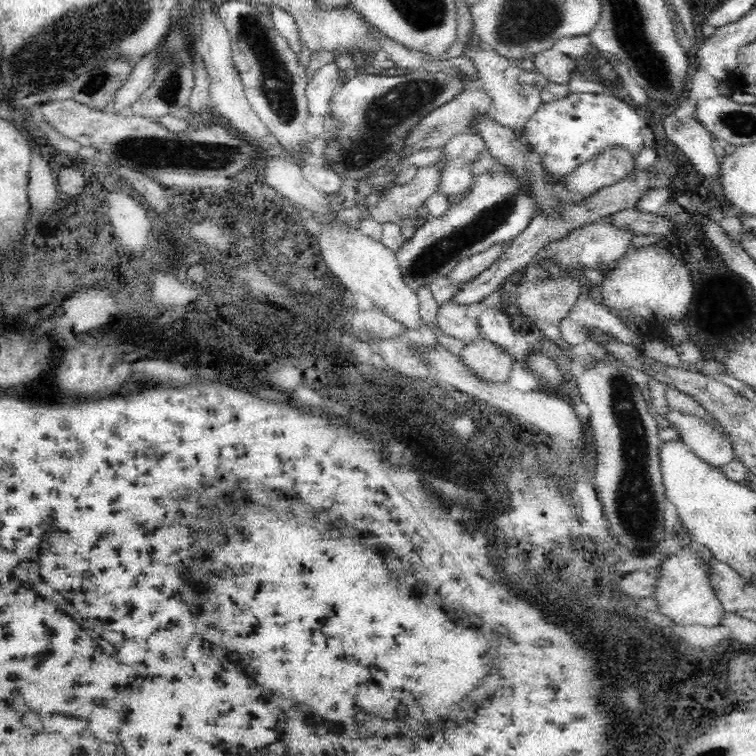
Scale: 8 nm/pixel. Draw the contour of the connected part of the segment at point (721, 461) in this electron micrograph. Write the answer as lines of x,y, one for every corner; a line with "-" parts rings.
671,411
668,420
680,432
680,438
690,450
716,468
722,468
734,459
733,449
715,430
701,419

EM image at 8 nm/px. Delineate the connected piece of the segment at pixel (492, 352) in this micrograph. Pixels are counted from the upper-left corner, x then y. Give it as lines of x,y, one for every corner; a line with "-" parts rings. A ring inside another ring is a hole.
487,338
464,343
458,351
460,362
482,382
502,384
513,369
513,360

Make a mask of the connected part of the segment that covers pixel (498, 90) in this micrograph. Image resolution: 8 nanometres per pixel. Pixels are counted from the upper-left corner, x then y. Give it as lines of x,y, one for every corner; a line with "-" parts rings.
466,45
463,54
468,56
477,68
481,80
476,86
483,88
492,97
494,108
492,119
500,126
511,130
516,137
522,138
526,123
542,104
540,94
546,88
549,80
534,70
529,71
514,67
506,57
487,47
480,49

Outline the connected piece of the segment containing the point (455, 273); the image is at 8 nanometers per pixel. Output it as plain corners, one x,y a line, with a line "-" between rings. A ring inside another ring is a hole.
509,242
494,244
488,250
471,254
464,260
459,260
458,264
455,264
454,268
445,274
446,280
451,284
462,284
469,281
476,273
488,268
488,265
500,254
500,246
502,245
507,247

